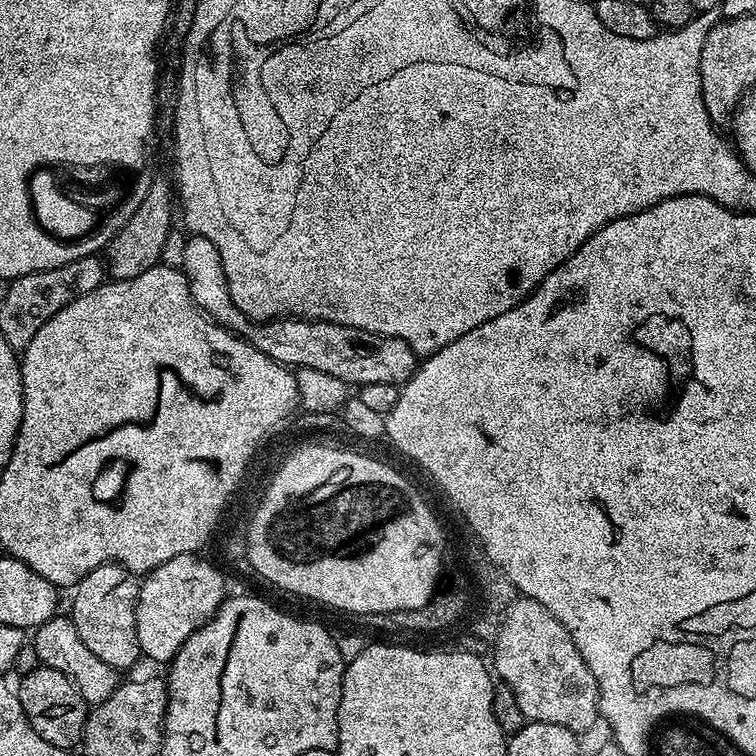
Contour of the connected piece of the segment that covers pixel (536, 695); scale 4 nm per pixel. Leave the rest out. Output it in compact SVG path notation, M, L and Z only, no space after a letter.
M520 596L505 610L491 656L495 675L507 688L514 690L525 721L566 726L566 730L577 734L590 731L596 720L598 724L598 682L594 682L590 666L582 662L582 654L578 654L578 646L574 646L574 638L570 638L566 626L562 626L542 602Z

